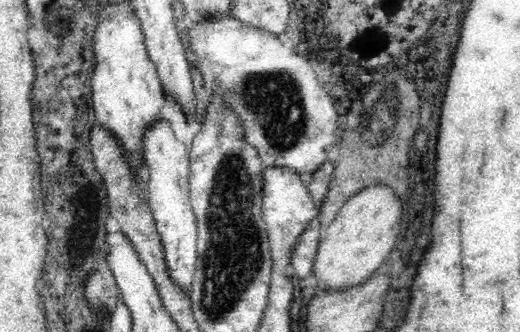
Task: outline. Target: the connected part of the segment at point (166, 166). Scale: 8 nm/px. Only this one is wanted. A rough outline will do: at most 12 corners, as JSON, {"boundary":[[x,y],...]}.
{"boundary":[[145,131],[147,203],[171,280],[191,292],[197,222],[189,151]]}

